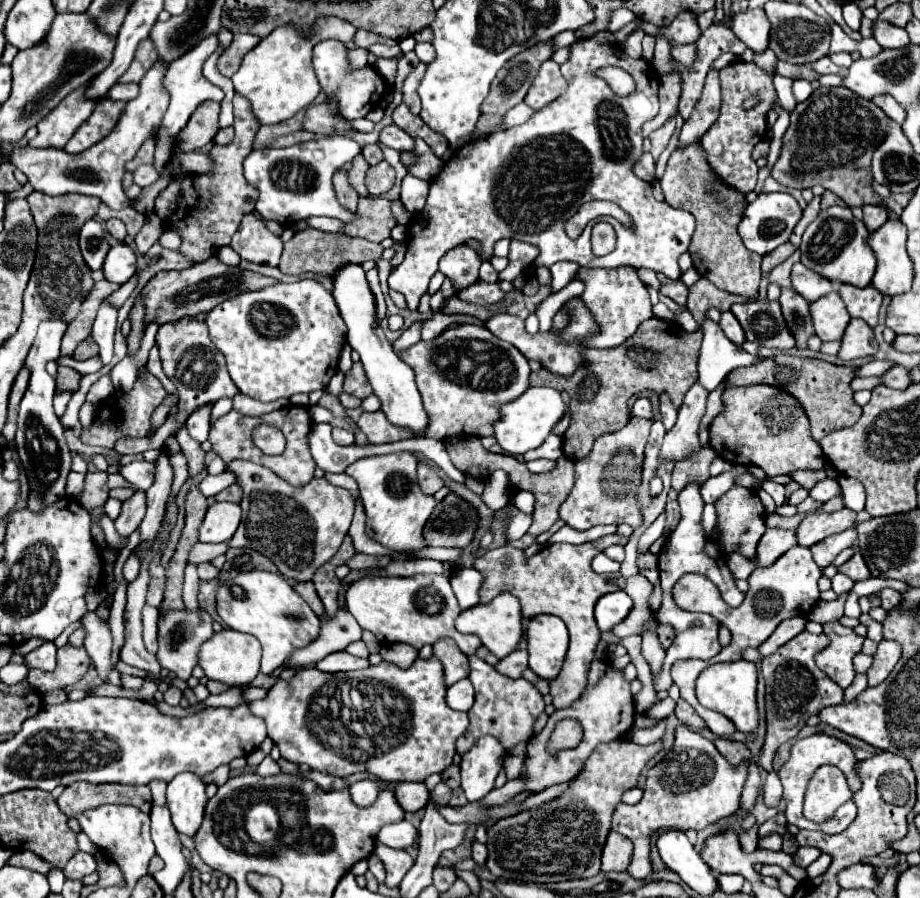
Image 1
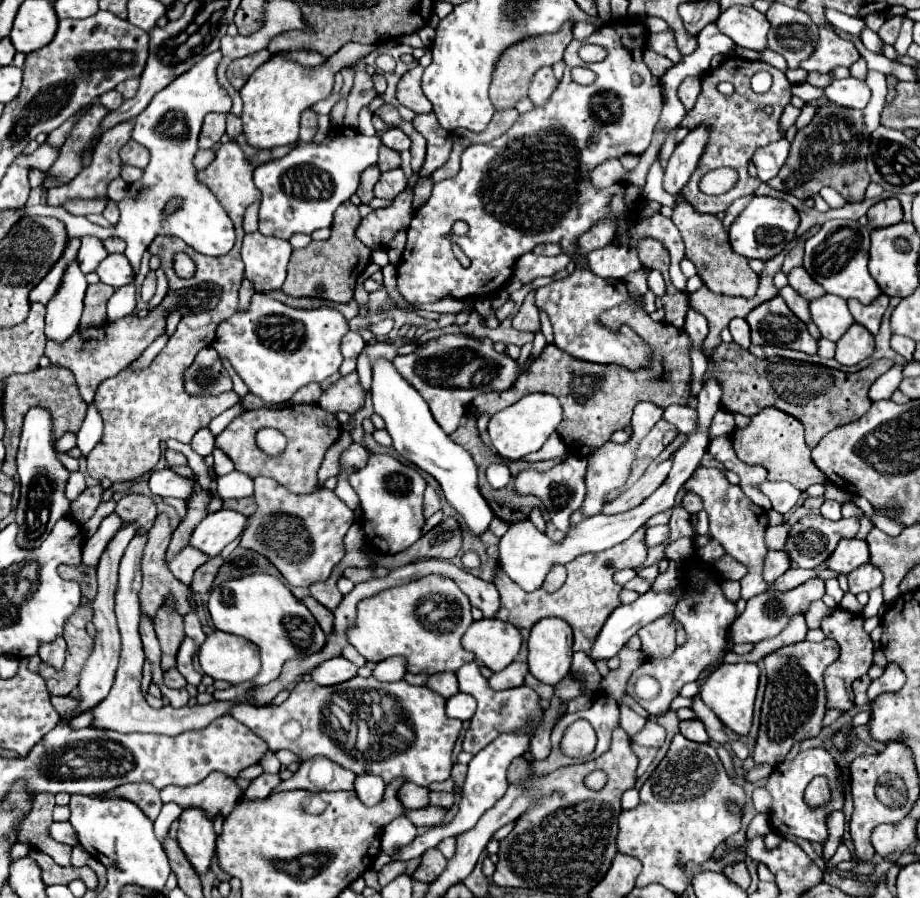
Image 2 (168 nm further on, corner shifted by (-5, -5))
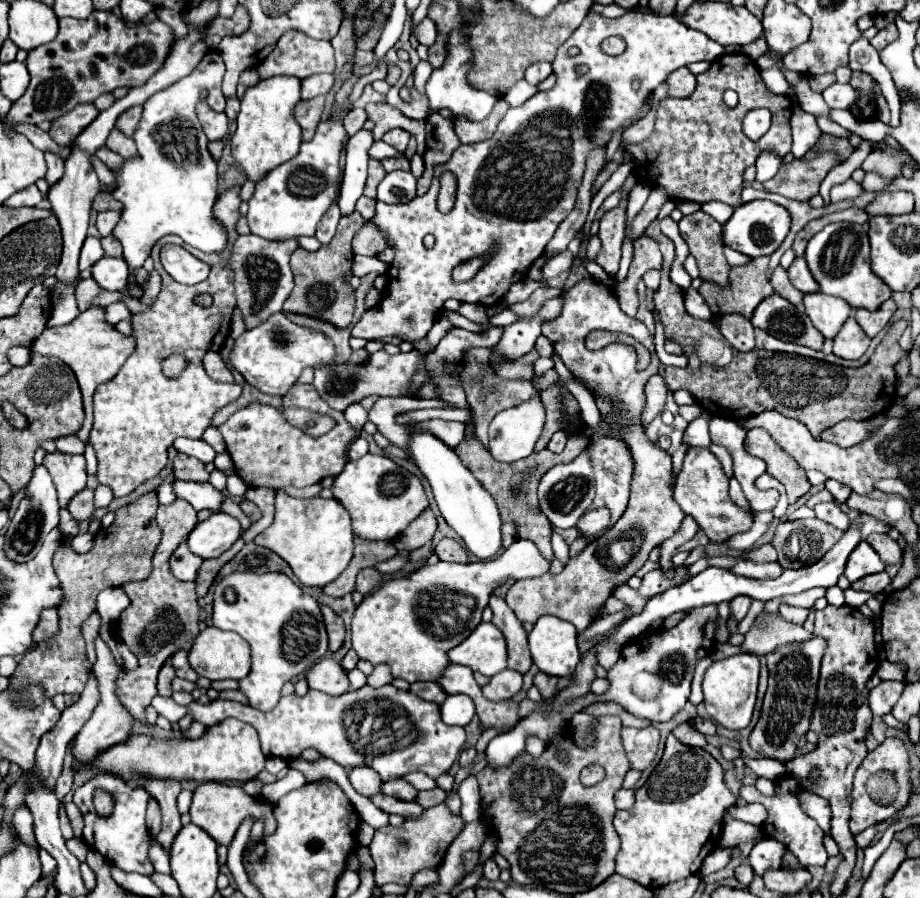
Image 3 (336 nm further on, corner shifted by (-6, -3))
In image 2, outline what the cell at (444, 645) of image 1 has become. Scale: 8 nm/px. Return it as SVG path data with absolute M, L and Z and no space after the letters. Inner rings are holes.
M437 673L437 675L431 675L425 683L427 689L439 693L441 697L449 699L453 697L455 693L459 693L459 687L457 687L457 677L455 673Z

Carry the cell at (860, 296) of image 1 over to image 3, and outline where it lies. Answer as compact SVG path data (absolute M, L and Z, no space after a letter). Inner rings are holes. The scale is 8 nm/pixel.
M888 299L876 311L854 309L854 319L862 325L862 329L866 331L868 337L876 337L886 327L886 323L894 315L894 311L896 311L896 303L892 299Z

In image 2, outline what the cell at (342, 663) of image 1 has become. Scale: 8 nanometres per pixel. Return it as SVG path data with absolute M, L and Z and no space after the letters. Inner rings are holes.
M333 657L333 659L327 659L325 663L317 665L313 671L311 671L311 677L317 685L321 687L331 687L331 685L339 685L343 681L349 681L351 677L357 675L357 667L347 661L345 657Z

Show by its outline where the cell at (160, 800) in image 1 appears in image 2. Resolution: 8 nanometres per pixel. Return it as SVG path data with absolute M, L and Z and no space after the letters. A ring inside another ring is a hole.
M217 771L197 785L191 787L171 785L161 791L163 803L173 801L183 809L199 807L201 811L205 811L209 821L213 821L217 815L227 817L235 809L235 803L239 803L239 797L243 797L243 791L237 787L237 783L231 777Z

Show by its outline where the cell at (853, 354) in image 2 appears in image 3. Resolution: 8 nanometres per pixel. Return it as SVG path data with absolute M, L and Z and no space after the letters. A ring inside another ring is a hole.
M848 319L840 333L834 337L834 355L842 359L860 359L870 345L870 337L856 323L856 319Z

